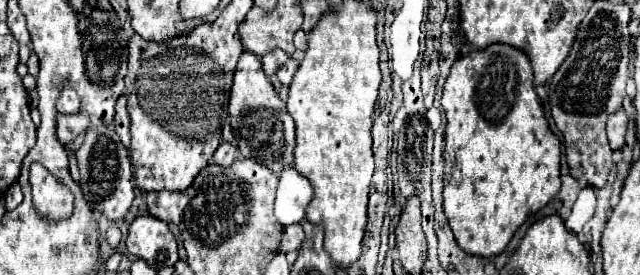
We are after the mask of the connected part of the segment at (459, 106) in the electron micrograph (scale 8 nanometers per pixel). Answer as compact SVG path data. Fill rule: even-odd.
M492 44L460 56L446 78L442 108L448 120L444 134L444 214L466 254L498 256L532 210L546 206L560 190L560 140L550 130L542 102L534 92L530 58L524 50L508 44Z

